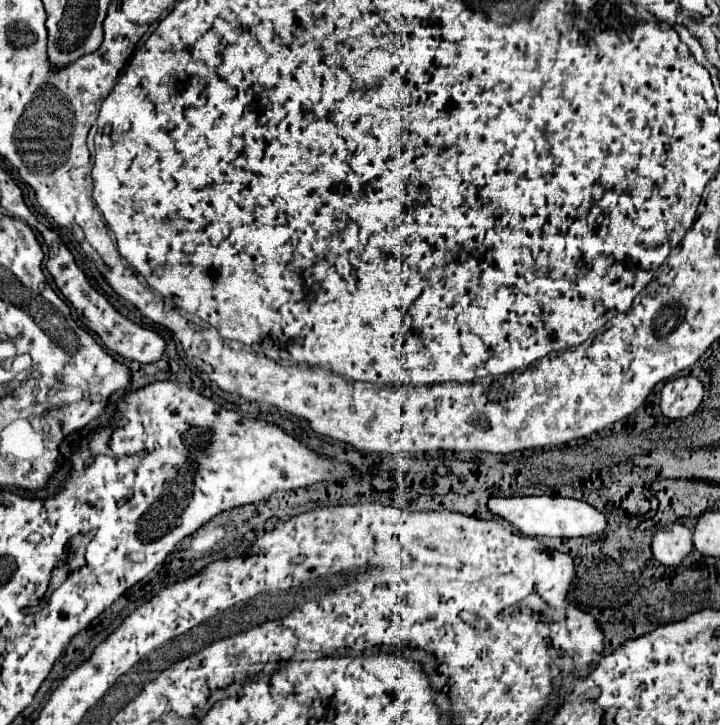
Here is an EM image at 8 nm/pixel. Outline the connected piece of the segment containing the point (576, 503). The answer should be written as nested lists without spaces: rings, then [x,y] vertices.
[[[512,496],[512,498],[490,498],[488,510],[494,516],[504,518],[514,528],[518,528],[524,536],[590,536],[606,530],[606,516],[586,502],[572,498],[550,498],[550,496]]]

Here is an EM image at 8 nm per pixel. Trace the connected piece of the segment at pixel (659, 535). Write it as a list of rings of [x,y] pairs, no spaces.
[[[680,524],[660,528],[652,536],[652,554],[664,566],[678,566],[692,548],[692,530]]]

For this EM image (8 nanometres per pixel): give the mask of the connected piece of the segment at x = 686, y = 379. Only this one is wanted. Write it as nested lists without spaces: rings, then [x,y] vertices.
[[[678,376],[668,380],[660,390],[660,410],[666,418],[686,418],[694,414],[702,402],[704,386],[694,376]]]

